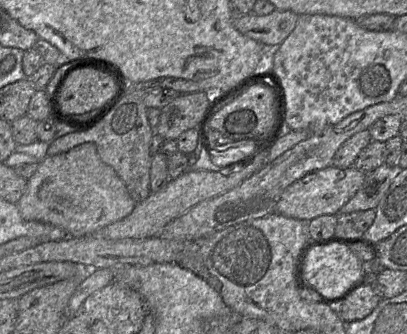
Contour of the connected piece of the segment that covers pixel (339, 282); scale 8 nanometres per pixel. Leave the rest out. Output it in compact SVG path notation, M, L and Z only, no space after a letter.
M310 245L302 256L301 282L326 297L335 297L362 280L362 264L344 245Z

